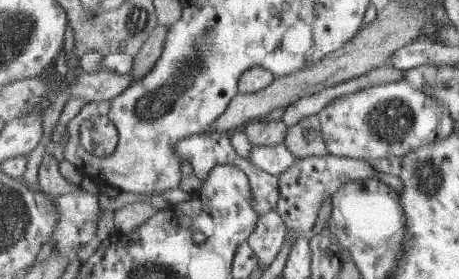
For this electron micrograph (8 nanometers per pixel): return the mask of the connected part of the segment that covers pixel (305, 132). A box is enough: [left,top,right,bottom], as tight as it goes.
[285,115,330,158]

